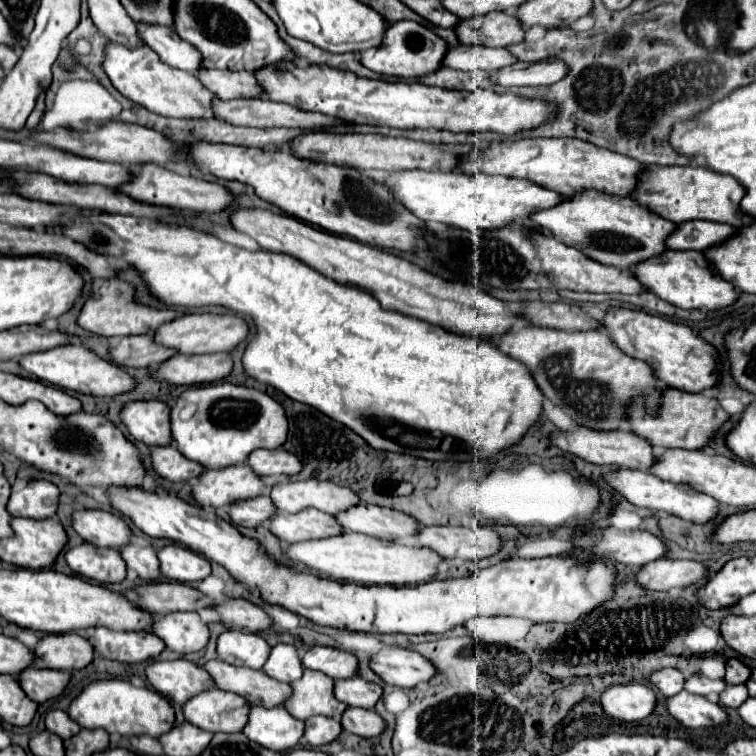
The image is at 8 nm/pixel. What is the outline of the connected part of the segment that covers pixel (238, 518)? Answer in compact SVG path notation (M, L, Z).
M268 496L238 500L228 506L230 522L234 526L244 526L244 528L256 528L258 524L268 522L274 512L276 512L276 508Z

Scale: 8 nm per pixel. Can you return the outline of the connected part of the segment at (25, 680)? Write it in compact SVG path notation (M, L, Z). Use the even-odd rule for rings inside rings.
M28 666L16 674L16 680L30 700L46 702L62 694L70 680L70 674L66 670L38 670L34 666Z

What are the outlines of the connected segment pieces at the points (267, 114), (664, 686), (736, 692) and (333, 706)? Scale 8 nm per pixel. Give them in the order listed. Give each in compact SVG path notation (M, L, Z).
M238 98L238 100L212 100L214 116L222 118L230 124L242 124L242 126L258 126L258 128L302 128L302 130L316 130L320 126L334 126L340 124L340 120L334 120L324 114L316 112L302 112L298 108L292 108L290 104L278 104L266 98Z
M662 668L658 672L652 672L648 680L664 694L664 696L674 696L684 688L684 676L676 668Z
M744 684L726 686L726 690L718 698L720 698L722 706L726 706L726 708L738 708L748 698L748 692L746 692Z
M304 668L302 678L290 682L292 694L284 702L284 708L298 720L306 720L316 714L324 714L338 720L346 710L346 704L334 698L332 684L334 680L326 674Z

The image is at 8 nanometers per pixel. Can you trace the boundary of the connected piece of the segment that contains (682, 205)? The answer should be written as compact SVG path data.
M644 166L644 170L636 176L636 186L630 192L630 198L650 212L680 224L686 220L712 220L724 222L734 228L752 224L754 218L740 212L738 204L744 196L744 188L728 174L712 172L704 166Z

